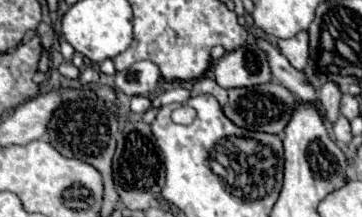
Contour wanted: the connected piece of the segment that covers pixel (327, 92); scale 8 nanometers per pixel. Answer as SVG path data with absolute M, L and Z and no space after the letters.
M327 81L321 89L319 89L319 99L321 99L321 105L323 109L327 111L327 119L329 123L333 123L337 117L339 117L339 101L341 101L341 89L337 83L333 81Z

